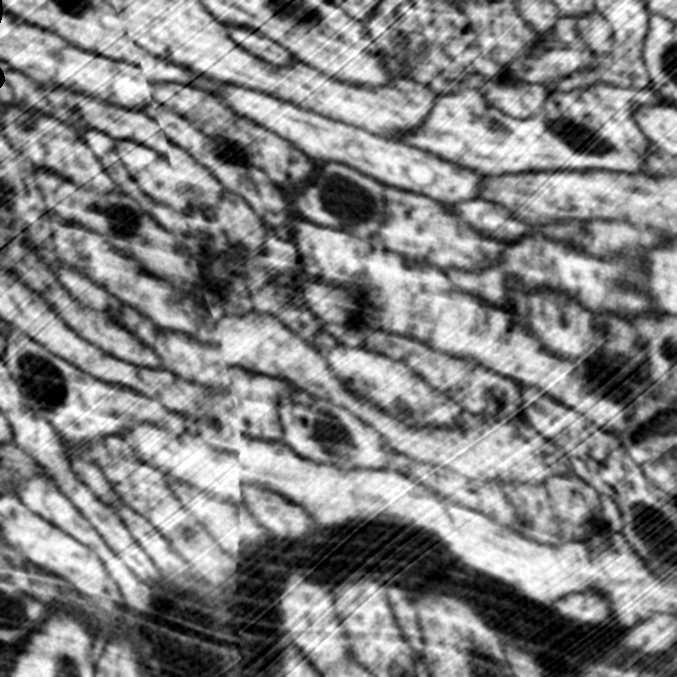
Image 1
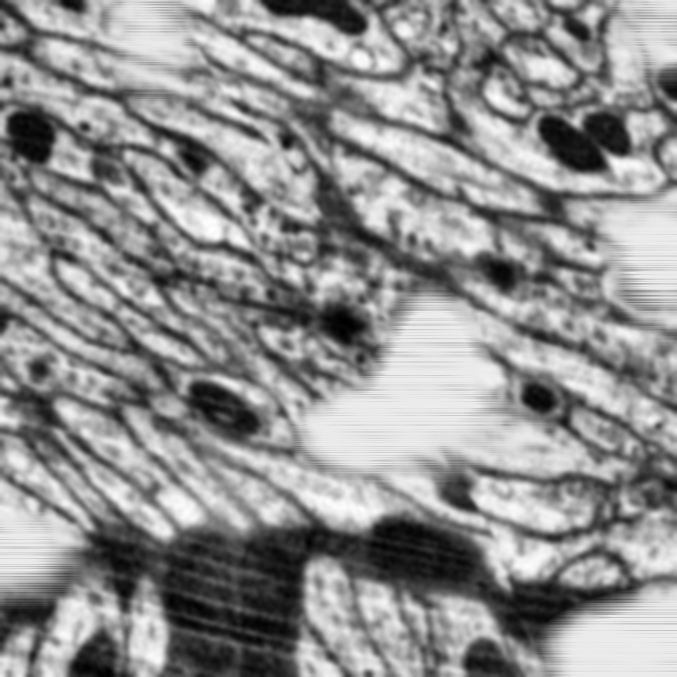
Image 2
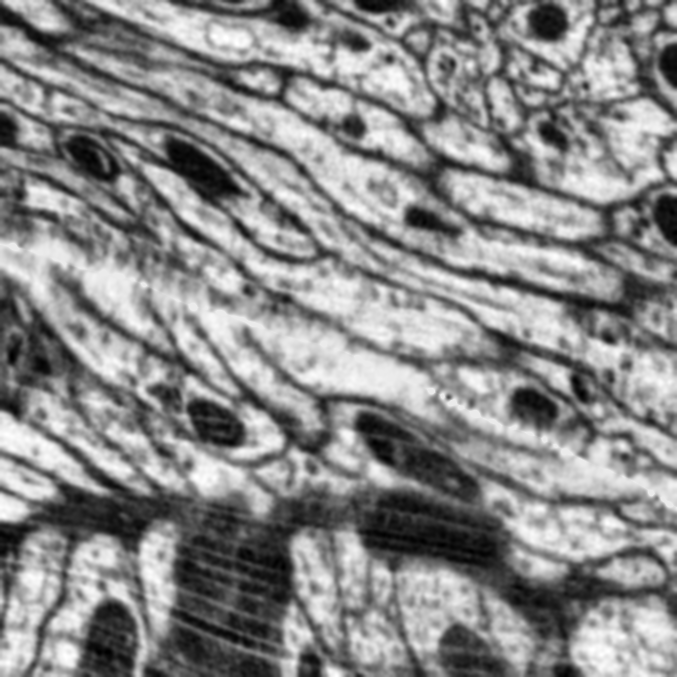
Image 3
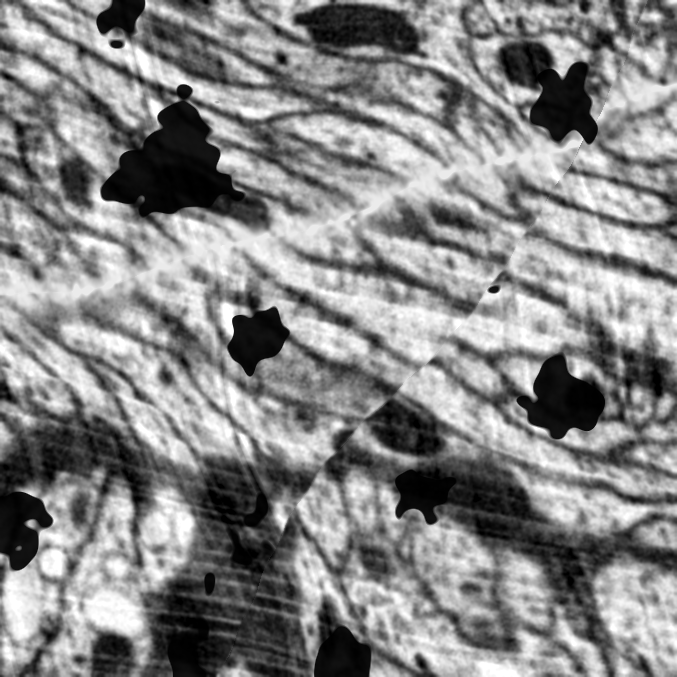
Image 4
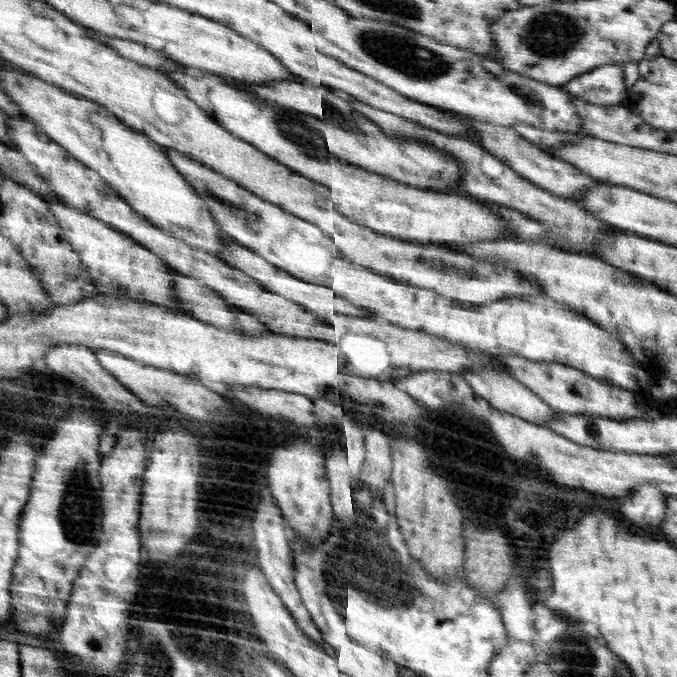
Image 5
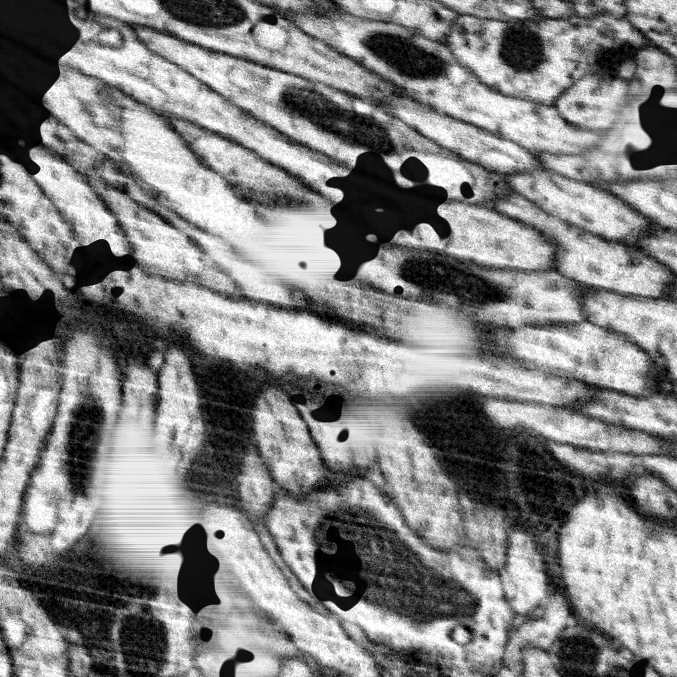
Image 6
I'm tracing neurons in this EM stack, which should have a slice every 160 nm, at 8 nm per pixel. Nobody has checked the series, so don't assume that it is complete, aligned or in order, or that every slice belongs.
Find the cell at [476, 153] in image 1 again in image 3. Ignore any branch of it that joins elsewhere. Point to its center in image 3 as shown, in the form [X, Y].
[601, 155]

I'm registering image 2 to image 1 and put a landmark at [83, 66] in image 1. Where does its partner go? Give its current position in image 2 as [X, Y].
[85, 69]

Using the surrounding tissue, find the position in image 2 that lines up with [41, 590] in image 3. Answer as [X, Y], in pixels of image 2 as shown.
[37, 610]

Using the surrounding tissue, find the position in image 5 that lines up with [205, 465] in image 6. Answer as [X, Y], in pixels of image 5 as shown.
[210, 476]

